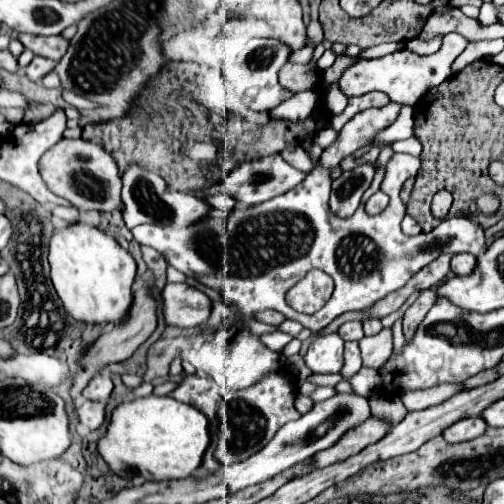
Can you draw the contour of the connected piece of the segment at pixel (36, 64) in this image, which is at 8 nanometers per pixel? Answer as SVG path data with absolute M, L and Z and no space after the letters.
M33 57L33 61L27 65L25 73L27 73L29 79L33 79L33 81L41 81L43 75L47 75L53 67L55 67L55 61L45 59L45 57Z

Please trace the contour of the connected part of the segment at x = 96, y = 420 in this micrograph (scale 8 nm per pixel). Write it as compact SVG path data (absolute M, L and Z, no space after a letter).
M81 401L77 405L77 415L79 415L81 425L89 429L99 429L105 419L105 405L95 403L95 401Z

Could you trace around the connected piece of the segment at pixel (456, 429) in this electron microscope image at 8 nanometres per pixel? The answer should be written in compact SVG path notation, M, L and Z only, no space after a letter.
M467 417L447 427L447 431L443 431L443 439L447 443L463 443L463 441L477 439L479 435L483 435L485 429L487 429L487 423L483 421L483 417Z

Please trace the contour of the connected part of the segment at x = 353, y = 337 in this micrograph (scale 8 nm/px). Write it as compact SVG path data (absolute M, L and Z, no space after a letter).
M349 321L339 327L339 335L343 341L359 341L363 337L363 327L359 321Z

